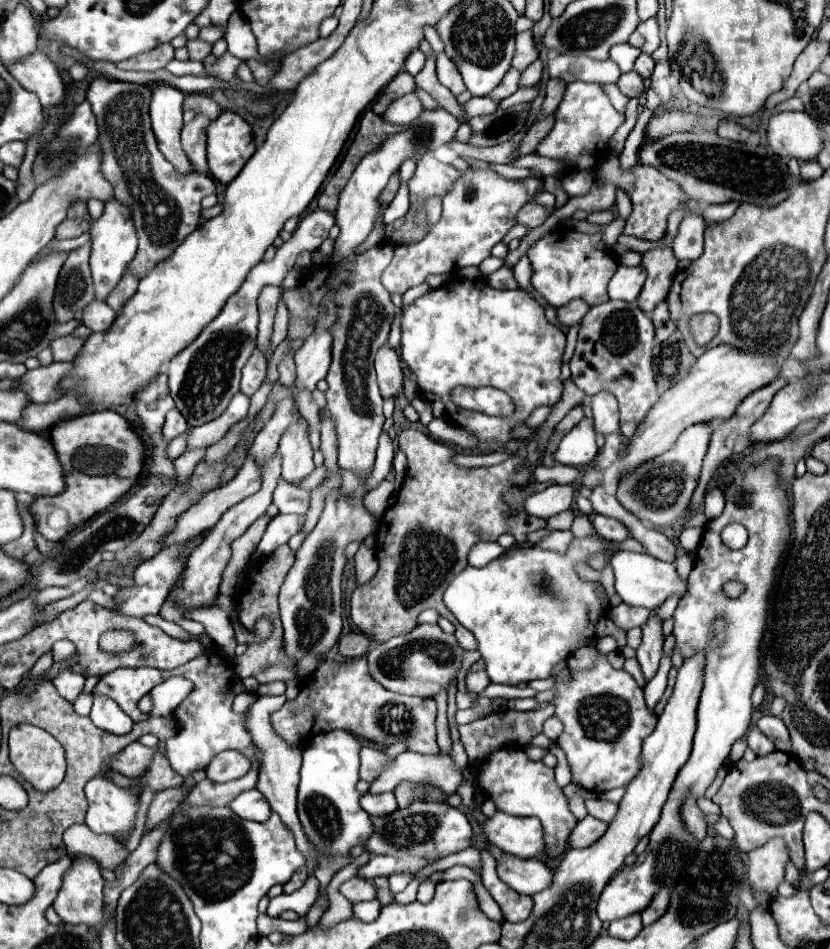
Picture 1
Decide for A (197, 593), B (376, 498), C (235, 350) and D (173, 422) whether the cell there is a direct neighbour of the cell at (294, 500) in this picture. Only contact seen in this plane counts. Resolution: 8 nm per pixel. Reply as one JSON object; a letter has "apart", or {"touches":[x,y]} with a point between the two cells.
{"A":{"touches":[274,490]},"B":"apart","C":"apart","D":"apart"}

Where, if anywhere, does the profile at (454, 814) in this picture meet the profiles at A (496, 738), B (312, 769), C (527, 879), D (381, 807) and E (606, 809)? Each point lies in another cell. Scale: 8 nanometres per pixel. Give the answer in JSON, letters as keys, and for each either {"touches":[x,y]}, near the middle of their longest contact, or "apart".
{"A":"apart","B":{"touches":[372,830]},"C":"apart","D":{"touches":[386,814]},"E":"apart"}

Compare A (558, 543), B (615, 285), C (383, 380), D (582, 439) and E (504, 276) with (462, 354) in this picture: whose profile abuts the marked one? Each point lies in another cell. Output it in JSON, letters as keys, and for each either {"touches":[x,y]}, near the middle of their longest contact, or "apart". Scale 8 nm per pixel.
{"A":"apart","B":"apart","C":{"touches":[400,358]},"D":"apart","E":{"touches":[498,288]}}

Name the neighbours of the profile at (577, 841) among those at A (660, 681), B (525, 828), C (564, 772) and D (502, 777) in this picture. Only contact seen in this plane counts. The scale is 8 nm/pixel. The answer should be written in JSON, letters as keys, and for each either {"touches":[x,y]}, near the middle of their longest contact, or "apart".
{"A":"apart","B":"apart","C":"apart","D":{"touches":[570,834]}}

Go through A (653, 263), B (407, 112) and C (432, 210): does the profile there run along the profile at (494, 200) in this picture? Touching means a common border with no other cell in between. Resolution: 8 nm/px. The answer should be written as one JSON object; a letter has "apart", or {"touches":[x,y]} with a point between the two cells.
{"A":"apart","B":"apart","C":{"touches":[440,214]}}

